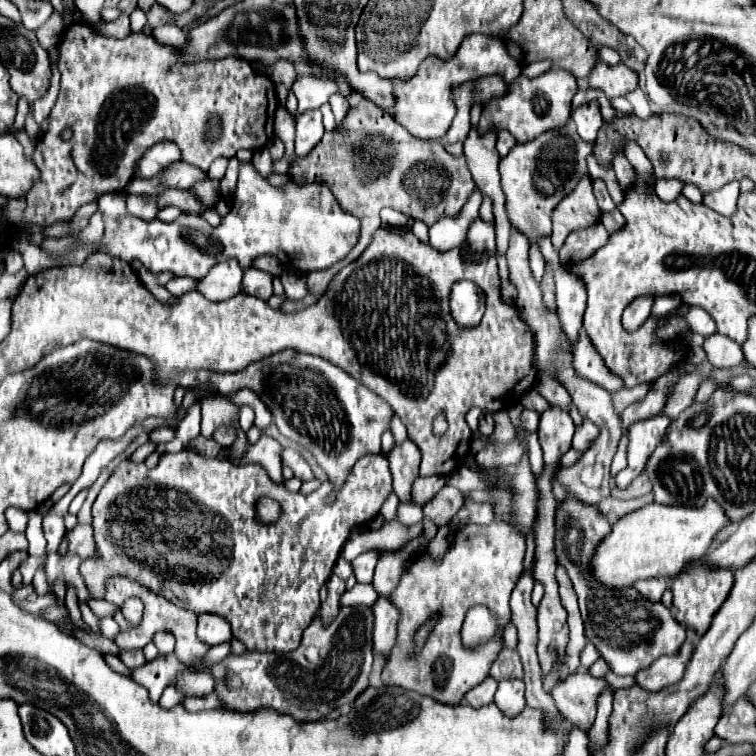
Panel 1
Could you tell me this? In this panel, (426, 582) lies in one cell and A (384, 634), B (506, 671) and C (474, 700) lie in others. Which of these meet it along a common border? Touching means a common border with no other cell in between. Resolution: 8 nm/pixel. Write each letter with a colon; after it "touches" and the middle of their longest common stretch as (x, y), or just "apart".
A: touches (396, 626)
B: touches (494, 660)
C: touches (473, 687)

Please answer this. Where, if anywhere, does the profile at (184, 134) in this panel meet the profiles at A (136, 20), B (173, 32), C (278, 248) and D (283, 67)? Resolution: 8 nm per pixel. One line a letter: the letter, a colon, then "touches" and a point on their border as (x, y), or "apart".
A: touches (138, 32)
B: touches (161, 42)
C: touches (108, 192)
D: touches (268, 77)

